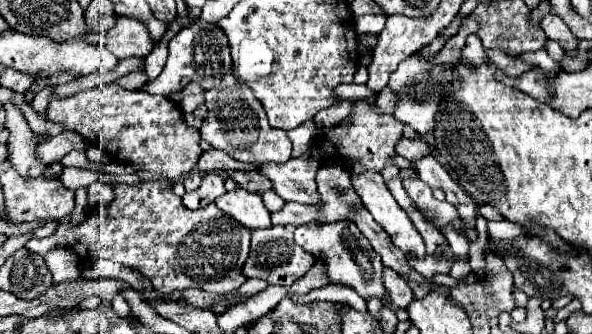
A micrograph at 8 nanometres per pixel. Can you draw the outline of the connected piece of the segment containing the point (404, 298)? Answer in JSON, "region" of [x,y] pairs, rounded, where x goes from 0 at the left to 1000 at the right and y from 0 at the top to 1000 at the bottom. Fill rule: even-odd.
{"region":[[[650,799],[650,811],[647,811],[647,853],[650,853],[650,865],[657,871],[657,895],[660,895],[664,913],[684,925],[684,919],[694,907],[694,895],[698,895],[694,859],[684,847],[681,829],[674,829],[674,823],[671,823],[664,805],[657,805],[657,799]]]}

